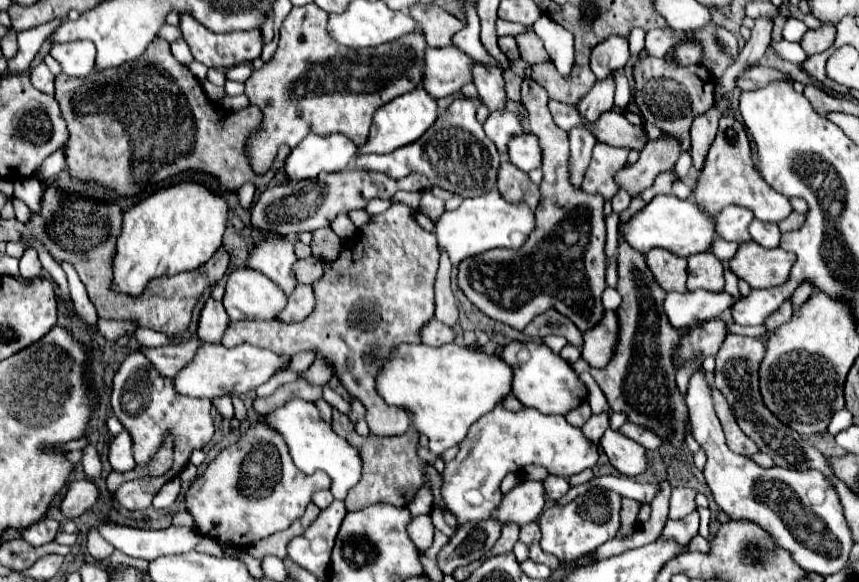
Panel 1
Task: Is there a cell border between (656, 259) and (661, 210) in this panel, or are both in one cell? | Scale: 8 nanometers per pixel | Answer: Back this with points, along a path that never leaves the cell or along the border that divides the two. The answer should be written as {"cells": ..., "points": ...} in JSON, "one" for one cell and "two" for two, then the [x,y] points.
{"cells":"two","points":[[645,255],[648,254],[649,250],[659,247],[687,259]]}

